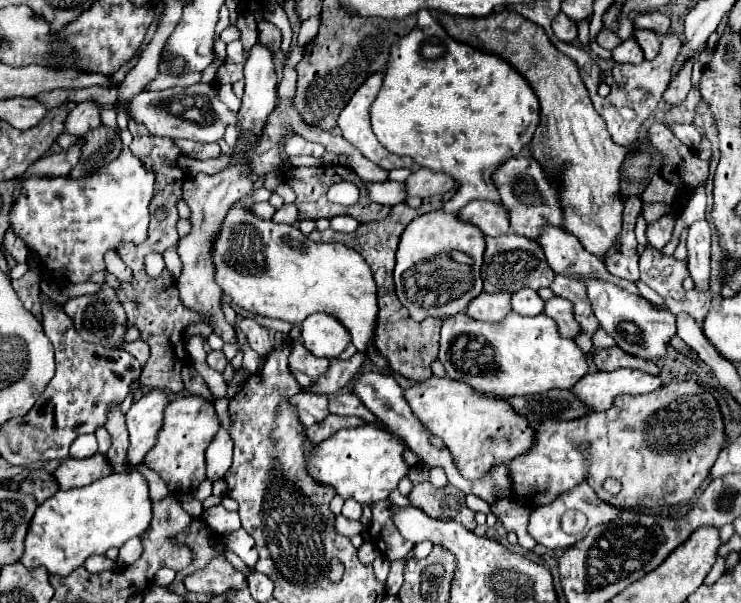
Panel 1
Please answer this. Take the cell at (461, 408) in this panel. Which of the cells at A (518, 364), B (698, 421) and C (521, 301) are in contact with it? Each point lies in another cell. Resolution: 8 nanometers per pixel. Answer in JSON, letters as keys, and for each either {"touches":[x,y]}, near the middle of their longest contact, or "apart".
{"A":{"touches":[474,388]},"B":{"touches":[527,451]},"C":"apart"}

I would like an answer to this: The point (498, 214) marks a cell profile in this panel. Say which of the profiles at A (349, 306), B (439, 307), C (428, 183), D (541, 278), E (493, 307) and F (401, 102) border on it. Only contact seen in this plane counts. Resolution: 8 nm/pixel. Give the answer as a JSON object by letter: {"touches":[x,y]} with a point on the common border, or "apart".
{"A":"apart","B":{"touches":[471,224]},"C":"apart","D":{"touches":[497,236]},"E":"apart","F":{"touches":[478,199]}}

